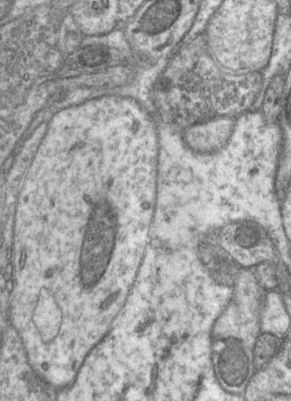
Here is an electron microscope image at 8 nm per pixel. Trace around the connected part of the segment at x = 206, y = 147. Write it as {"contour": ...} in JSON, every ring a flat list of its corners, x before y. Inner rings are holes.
{"contour":[[218,116,196,123,183,132,187,146,197,153,211,153,228,142,237,116]]}

